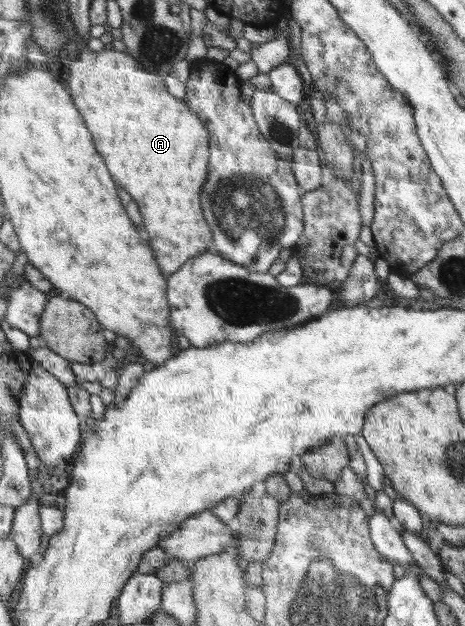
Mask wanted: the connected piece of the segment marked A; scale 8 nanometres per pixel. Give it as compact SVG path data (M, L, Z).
M86 48L71 62L69 78L68 72L63 75L79 114L95 130L95 146L107 158L115 182L143 206L143 222L155 246L155 258L162 275L170 277L190 258L203 254L211 242L199 202L209 162L206 126L167 90L163 79L143 70L126 51L89 52Z

